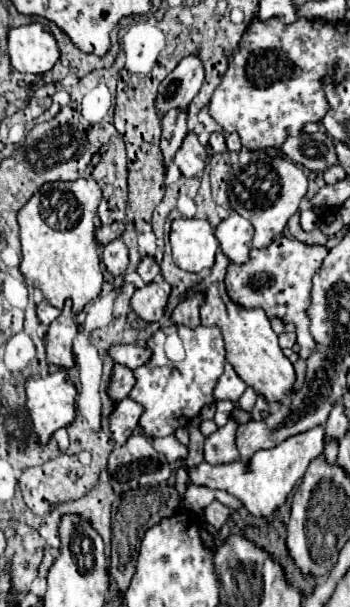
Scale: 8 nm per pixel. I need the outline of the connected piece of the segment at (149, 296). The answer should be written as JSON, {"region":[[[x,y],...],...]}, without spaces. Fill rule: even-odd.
{"region":[[[164,280],[152,282],[134,292],[132,310],[144,322],[158,322],[164,316],[168,298],[170,298],[170,284]]]}

